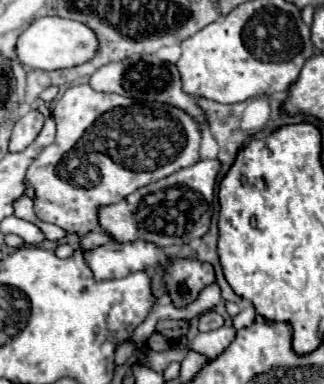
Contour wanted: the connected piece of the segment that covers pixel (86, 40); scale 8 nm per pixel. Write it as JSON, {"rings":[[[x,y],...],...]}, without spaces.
{"rings":[[[40,17],[34,23],[30,23],[30,27],[22,31],[22,35],[18,37],[16,55],[24,67],[54,71],[88,61],[94,55],[96,47],[98,47],[96,35],[92,35],[92,29],[86,27],[84,23],[62,17]]]}

